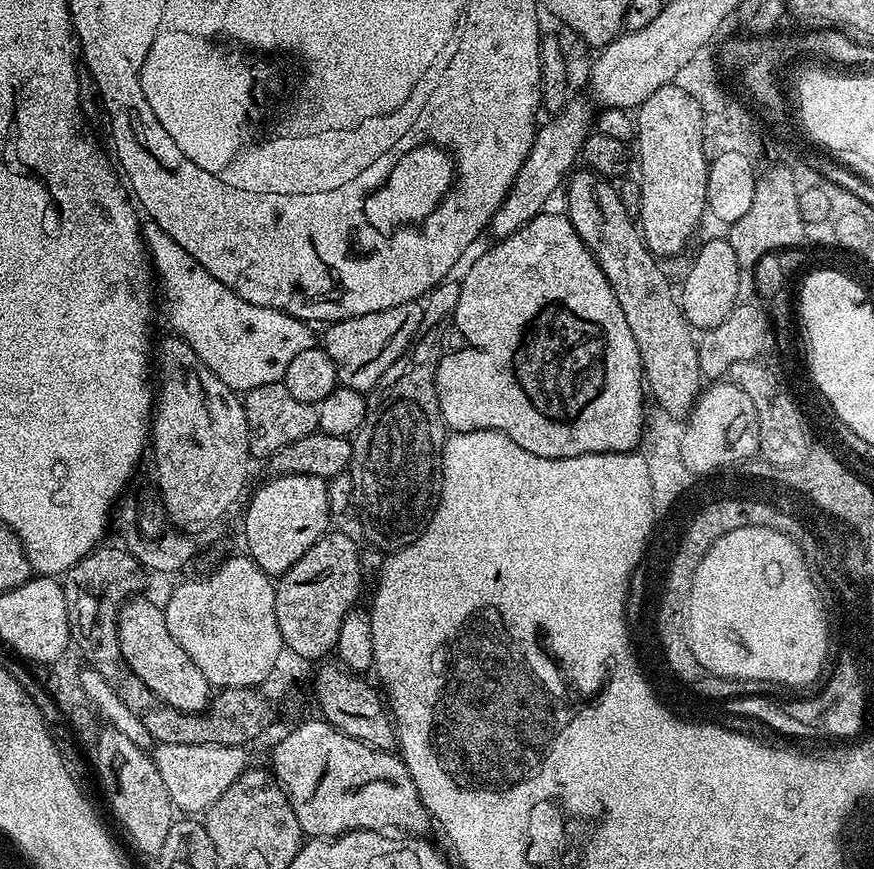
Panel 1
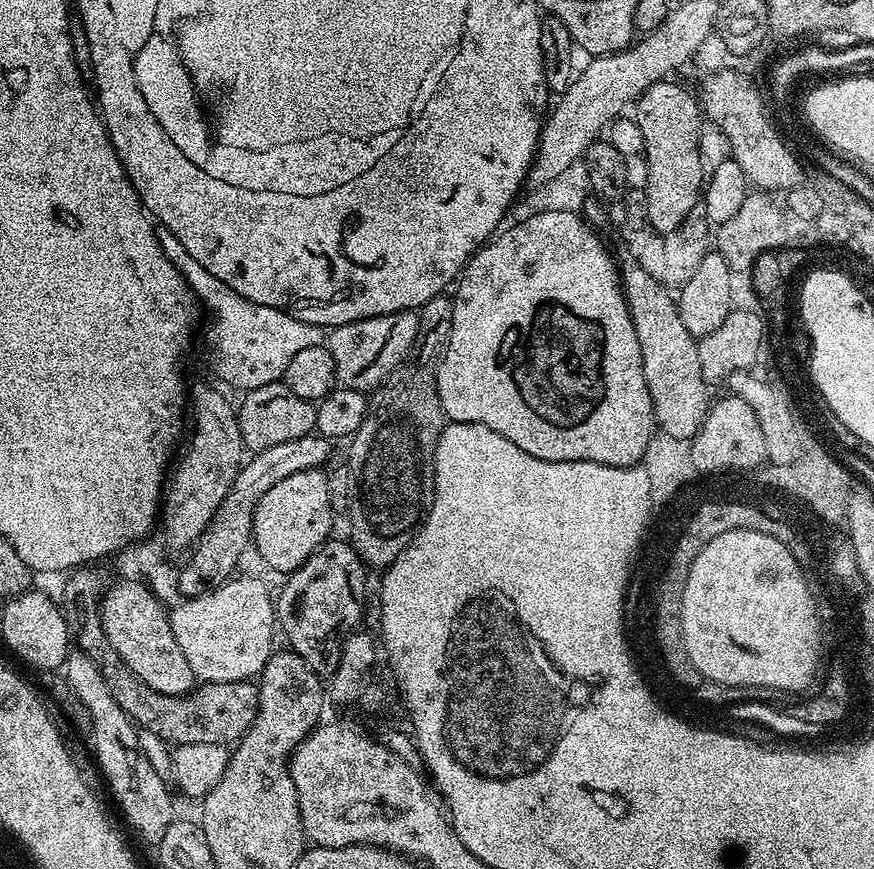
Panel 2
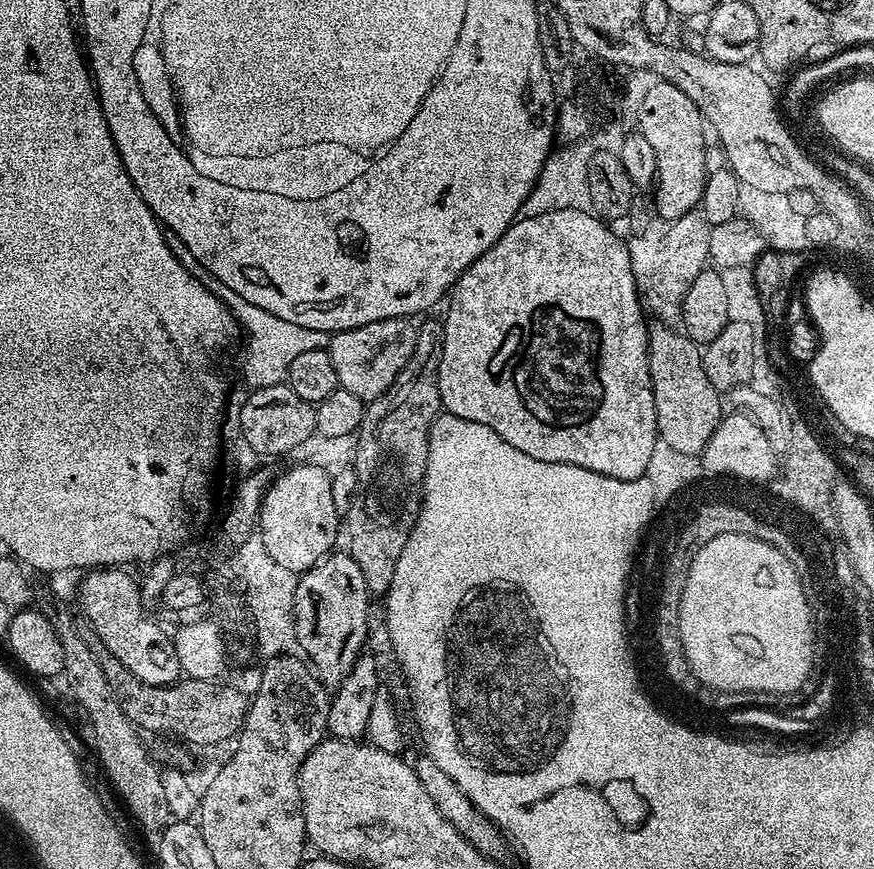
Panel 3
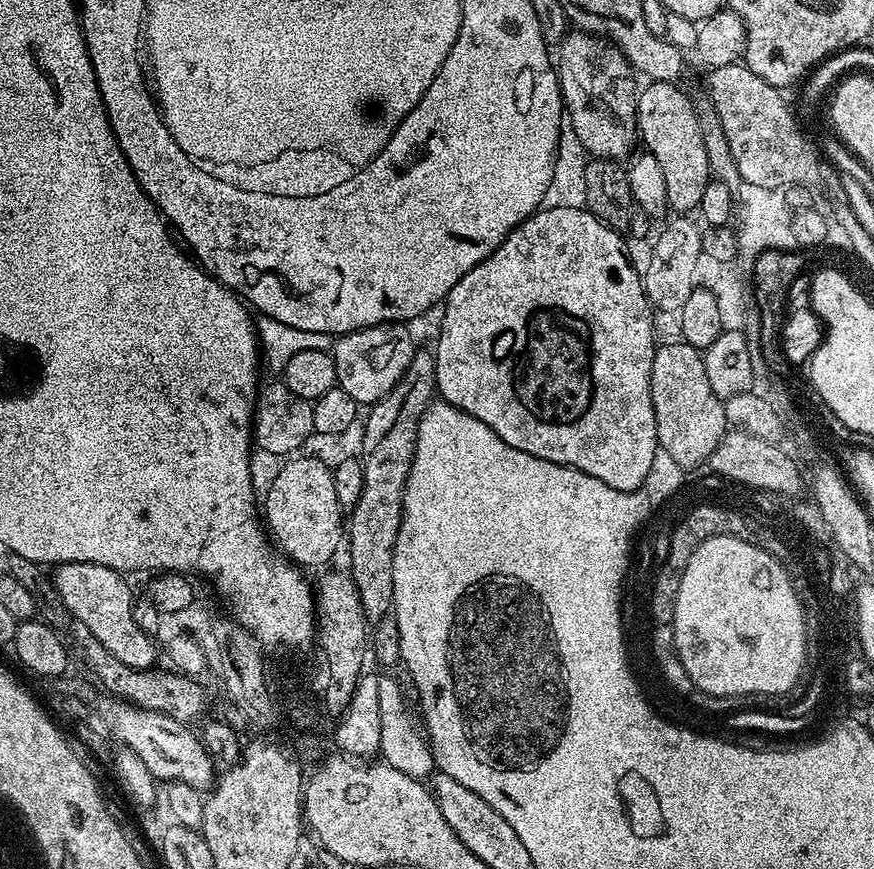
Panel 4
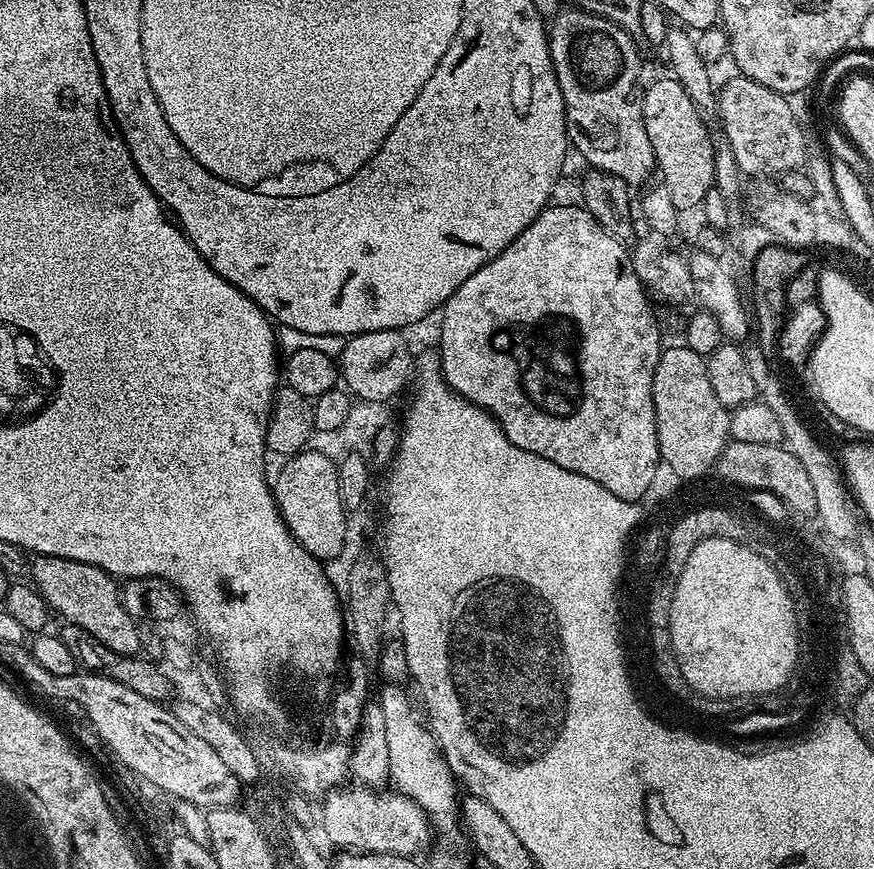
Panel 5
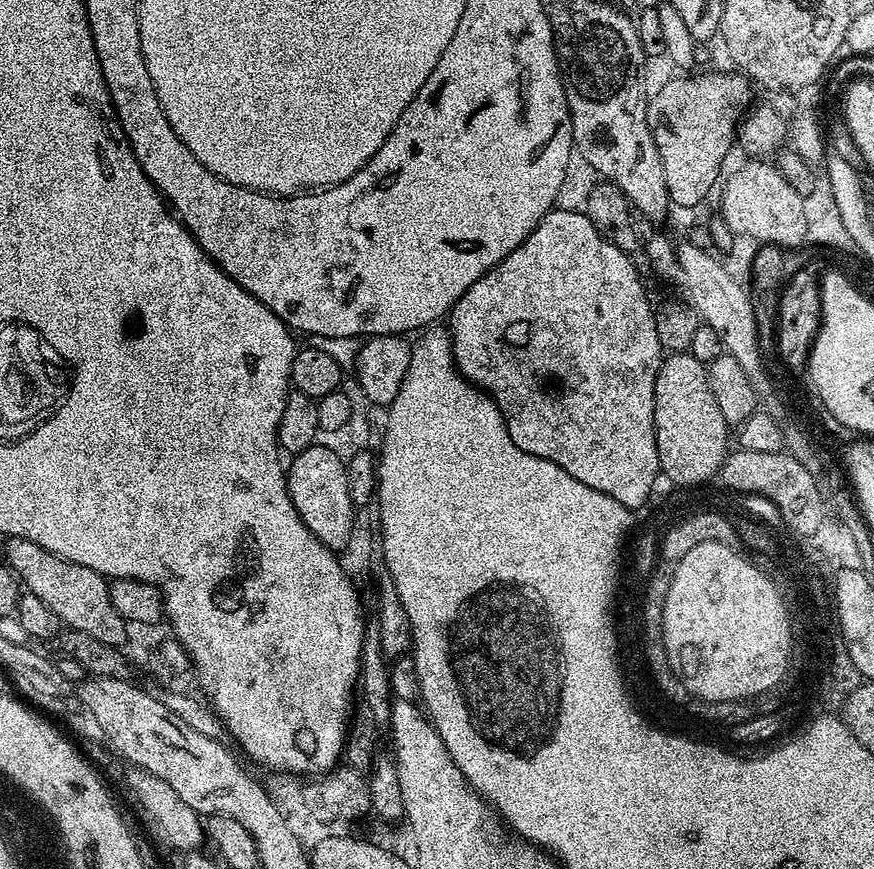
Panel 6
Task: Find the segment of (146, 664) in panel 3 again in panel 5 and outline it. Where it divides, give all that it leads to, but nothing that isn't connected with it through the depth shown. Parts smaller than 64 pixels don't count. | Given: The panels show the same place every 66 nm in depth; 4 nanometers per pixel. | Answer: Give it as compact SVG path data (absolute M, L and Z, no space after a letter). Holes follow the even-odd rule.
M36 554L31 557L30 563L31 583L40 593L40 597L48 603L49 609L55 615L57 612L61 616L56 615L61 621L67 622L71 627L81 628L90 634L94 634L94 638L98 638L98 642L102 642L102 646L106 646L123 656L135 656L141 651L142 640L132 631L132 624L129 624L128 616L124 614L124 609L120 608L116 596L116 587L114 587L114 582L107 572L103 572L98 566L90 566L86 562L78 562L70 558L58 558L57 556Z

